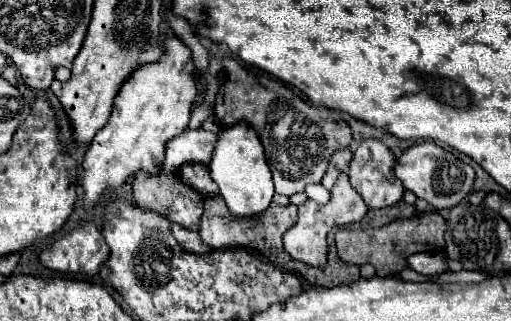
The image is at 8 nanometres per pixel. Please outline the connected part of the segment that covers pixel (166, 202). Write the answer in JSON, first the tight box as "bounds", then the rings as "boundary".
{"bounds":[132,173,204,229],"boundary":[[[138,173],[138,177],[134,177],[132,189],[134,189],[134,201],[140,207],[156,211],[156,213],[162,213],[172,223],[180,223],[186,229],[198,229],[200,227],[200,217],[202,217],[202,211],[204,211],[202,209],[204,197],[196,189],[186,185],[178,175],[170,173],[170,175],[150,177],[150,173]]]}

